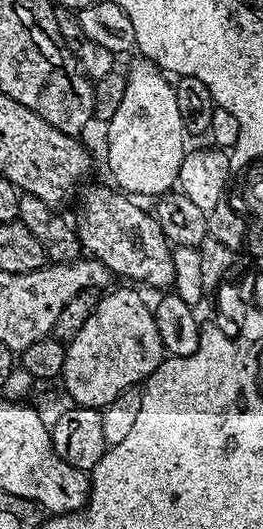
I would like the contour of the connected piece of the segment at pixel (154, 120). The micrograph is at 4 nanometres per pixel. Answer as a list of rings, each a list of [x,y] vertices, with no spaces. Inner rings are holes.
[[[139,60],[126,77],[125,96],[105,126],[107,166],[115,177],[114,185],[120,191],[131,196],[160,196],[176,185],[185,153],[185,131],[181,115],[177,112],[175,87],[170,81],[167,83],[168,79],[146,60]]]

